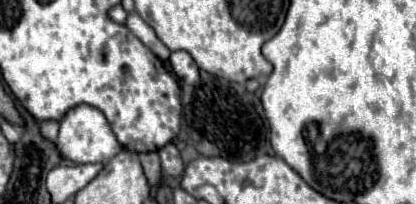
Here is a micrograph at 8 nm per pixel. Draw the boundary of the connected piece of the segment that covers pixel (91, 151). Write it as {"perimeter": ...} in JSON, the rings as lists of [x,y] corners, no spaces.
{"perimeter":[[[77,105],[73,111],[69,111],[63,117],[55,145],[57,145],[57,151],[73,163],[103,163],[113,159],[123,149],[117,143],[117,137],[113,135],[105,115],[89,105]]]}

